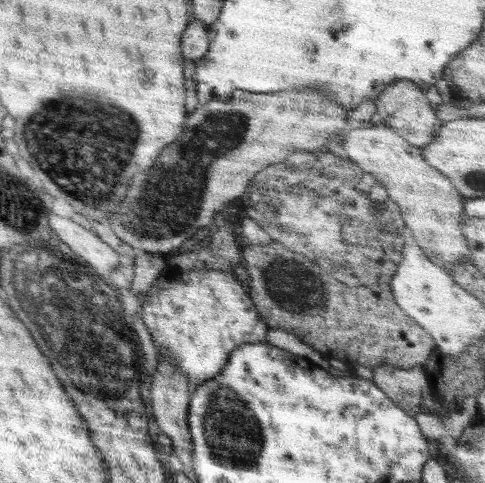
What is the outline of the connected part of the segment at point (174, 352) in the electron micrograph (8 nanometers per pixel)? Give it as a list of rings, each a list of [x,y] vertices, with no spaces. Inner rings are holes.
[[[210,269],[174,272],[168,281],[160,283],[158,293],[146,294],[146,299],[140,305],[140,320],[148,328],[157,352],[164,352],[193,387],[218,376],[236,347],[267,343],[266,332],[269,330],[269,326],[260,319],[247,287],[230,273]]]

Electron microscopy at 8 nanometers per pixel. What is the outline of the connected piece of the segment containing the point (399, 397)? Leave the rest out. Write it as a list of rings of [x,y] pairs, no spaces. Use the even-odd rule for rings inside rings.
[[[386,364],[372,371],[372,382],[406,414],[414,417],[422,412],[438,412],[422,366],[404,370]]]

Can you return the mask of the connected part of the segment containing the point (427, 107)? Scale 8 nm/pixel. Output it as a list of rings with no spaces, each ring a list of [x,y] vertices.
[[[402,79],[388,85],[375,103],[377,114],[384,119],[382,124],[393,128],[401,138],[418,148],[431,144],[438,128],[434,106],[429,103],[425,93],[414,82]]]

